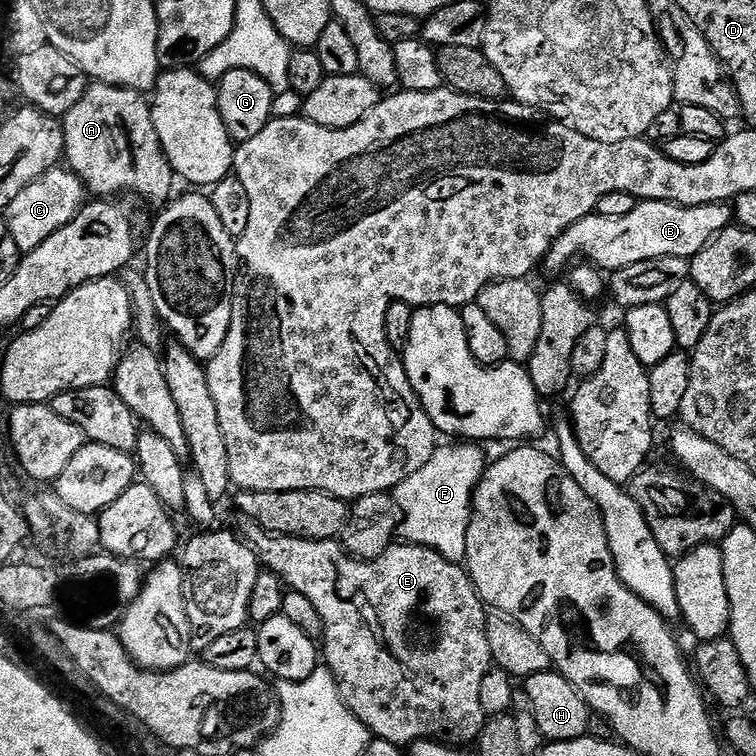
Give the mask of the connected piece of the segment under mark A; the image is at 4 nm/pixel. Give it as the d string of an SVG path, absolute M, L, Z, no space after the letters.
M93 83L86 90L86 94L82 94L78 106L74 106L74 110L63 116L62 123L64 125L63 159L70 171L84 183L85 189L93 197L116 198L119 197L119 192L133 192L148 204L164 206L169 203L173 195L174 173L162 150L162 142L158 142L158 130L154 130L152 105L141 93L134 91L133 88Z

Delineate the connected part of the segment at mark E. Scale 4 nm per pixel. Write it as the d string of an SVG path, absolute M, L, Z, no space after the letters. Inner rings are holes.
M241 519L239 523L241 528L239 531L242 533L243 539L252 545L261 565L267 571L278 574L291 591L306 594L306 598L310 598L310 602L314 602L318 614L322 614L322 626L324 627L323 663L336 680L336 685L340 688L340 697L346 702L348 709L368 727L369 733L375 739L401 746L411 746L418 740L434 740L449 746L475 745L479 741L480 731L484 728L486 717L482 710L482 702L478 702L478 694L482 691L482 678L486 678L486 674L494 667L486 632L488 612L484 601L481 600L476 592L476 587L472 584L471 576L457 561L442 558L442 554L429 548L403 542L393 543L392 547L387 548L376 560L357 560L355 556L350 556L344 551L343 543L336 540L303 540L293 536L274 536L270 532L264 532L252 520Z

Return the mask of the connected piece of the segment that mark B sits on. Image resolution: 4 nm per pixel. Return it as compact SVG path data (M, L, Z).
M642 200L622 218L593 214L574 222L557 238L542 264L545 269L548 267L552 272L563 273L573 262L581 260L611 274L619 268L634 266L634 262L646 262L650 258L691 258L697 256L733 220L733 209L727 203L687 208L670 202Z

